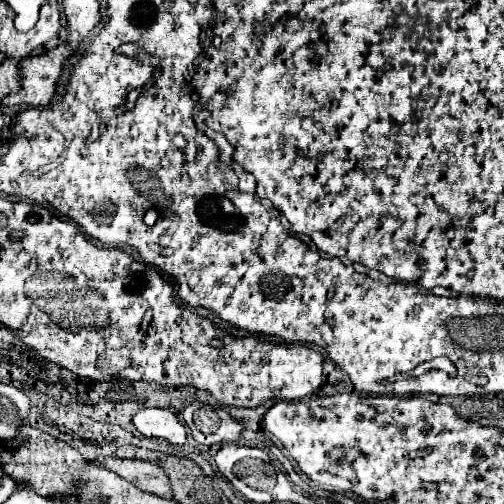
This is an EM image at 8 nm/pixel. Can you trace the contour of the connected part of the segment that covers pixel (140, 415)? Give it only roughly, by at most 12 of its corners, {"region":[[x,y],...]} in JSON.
{"region":[[142,409],[132,423],[142,435],[186,443],[186,427],[168,409]]}

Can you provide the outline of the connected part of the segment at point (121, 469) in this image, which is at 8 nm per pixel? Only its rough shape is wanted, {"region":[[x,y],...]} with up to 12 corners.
{"region":[[102,457],[112,469],[136,487],[172,499],[170,479],[160,465],[140,459]]}

